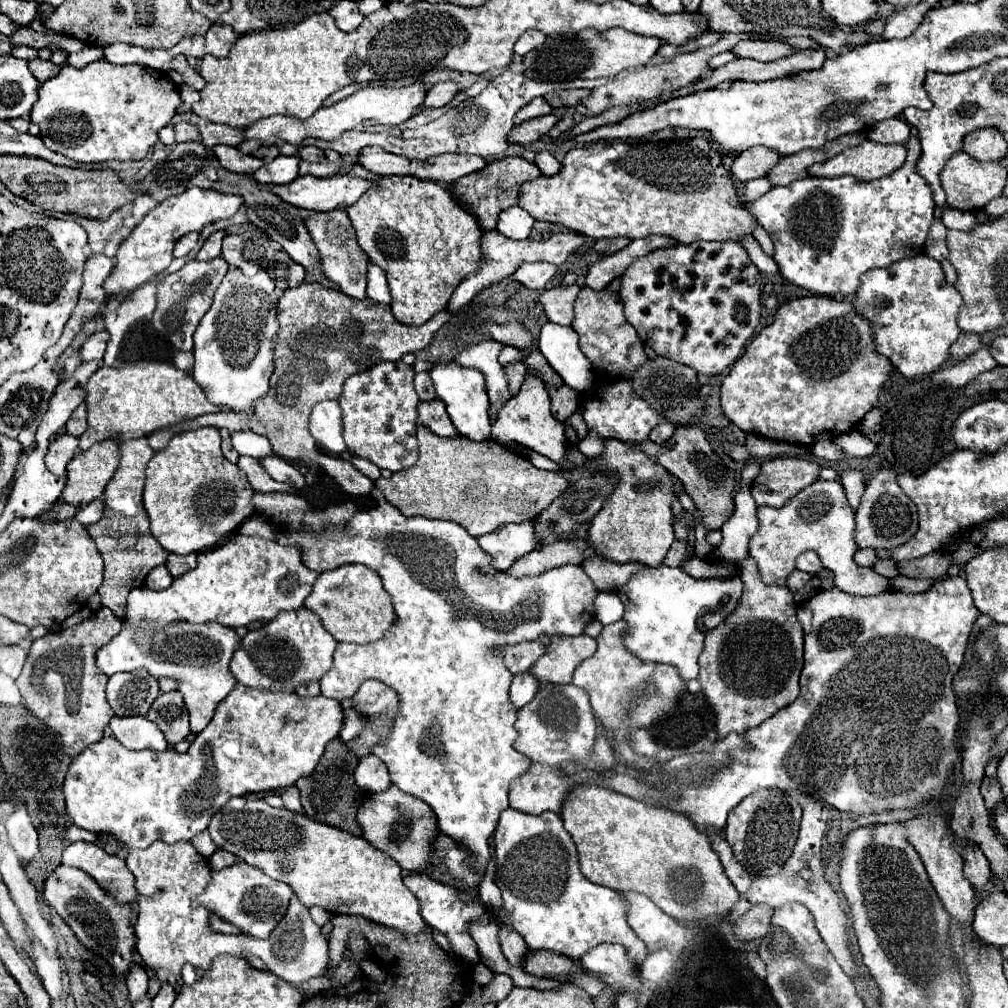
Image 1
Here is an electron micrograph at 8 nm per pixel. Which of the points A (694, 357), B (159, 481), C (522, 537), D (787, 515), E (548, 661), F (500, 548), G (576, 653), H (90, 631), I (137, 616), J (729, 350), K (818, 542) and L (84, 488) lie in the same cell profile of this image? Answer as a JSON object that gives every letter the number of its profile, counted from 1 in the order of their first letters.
{"A":1,"B":2,"C":3,"D":4,"E":5,"F":3,"G":5,"H":6,"I":7,"J":1,"K":4,"L":8}

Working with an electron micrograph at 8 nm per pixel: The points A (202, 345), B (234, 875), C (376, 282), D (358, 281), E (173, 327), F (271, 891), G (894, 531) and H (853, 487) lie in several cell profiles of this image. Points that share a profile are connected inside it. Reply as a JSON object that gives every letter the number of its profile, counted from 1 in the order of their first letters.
{"A":1,"B":2,"C":3,"D":4,"E":5,"F":2,"G":6,"H":7}

